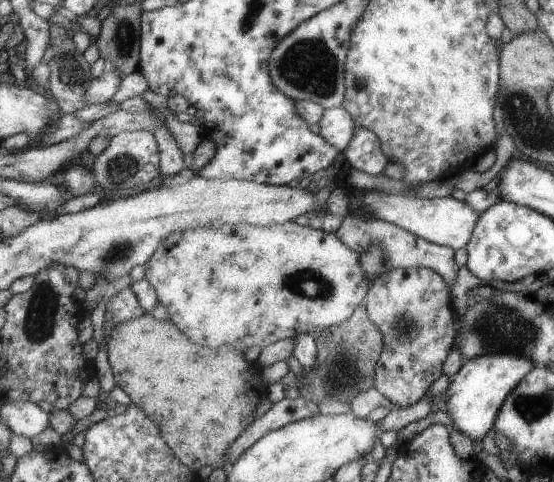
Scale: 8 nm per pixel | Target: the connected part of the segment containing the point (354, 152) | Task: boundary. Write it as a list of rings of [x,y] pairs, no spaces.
[[[357,127],[343,155],[349,166],[371,175],[383,173],[389,162],[375,132],[364,127]]]

